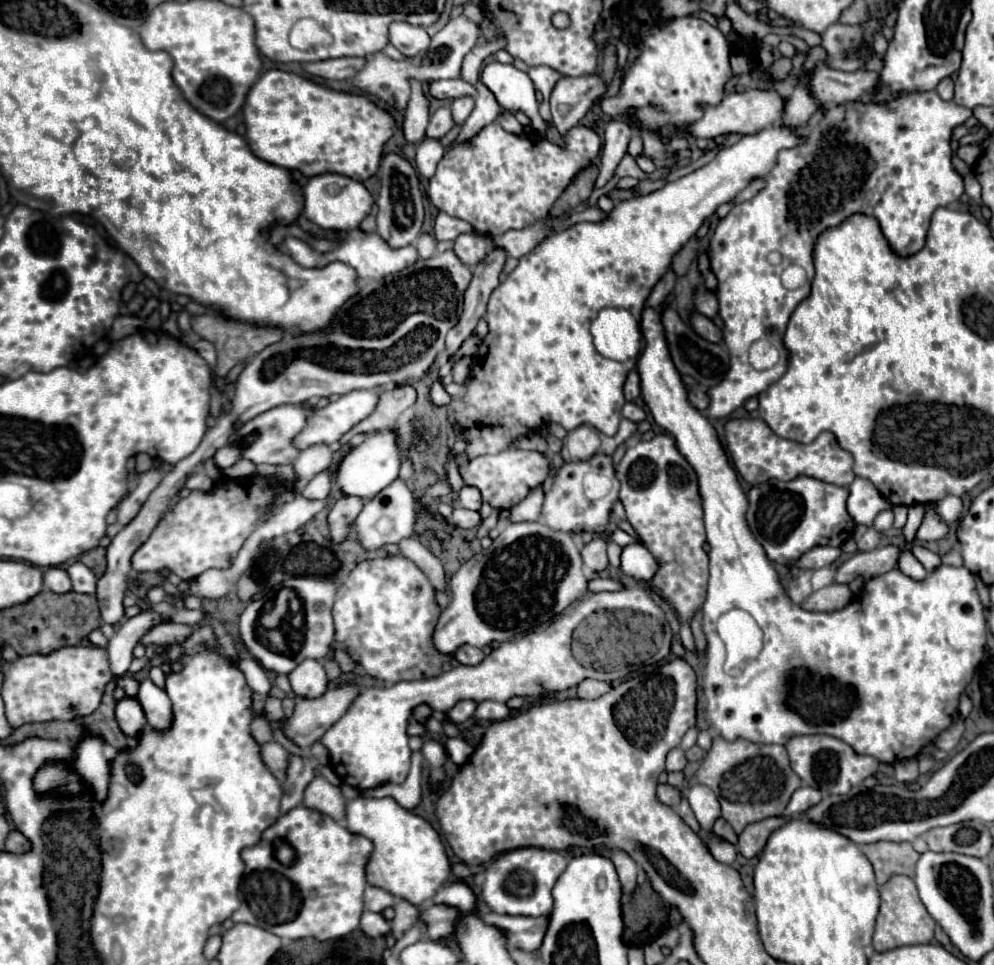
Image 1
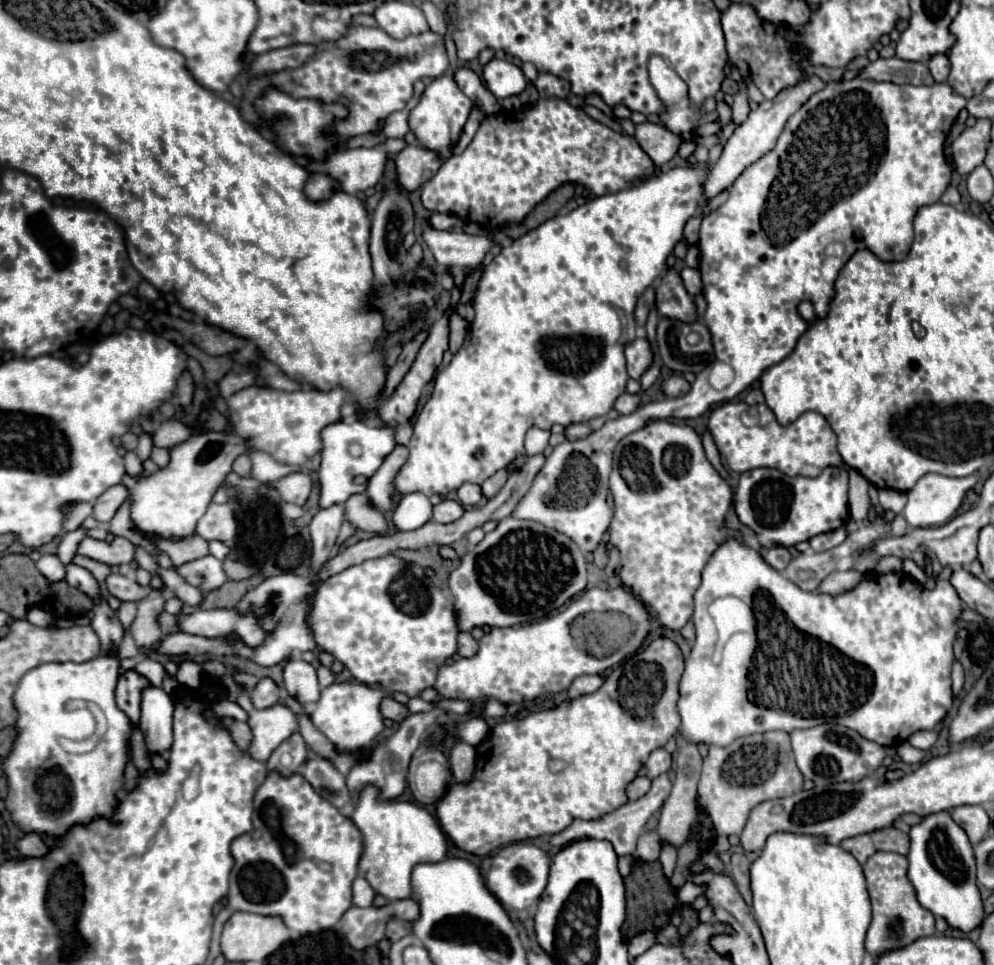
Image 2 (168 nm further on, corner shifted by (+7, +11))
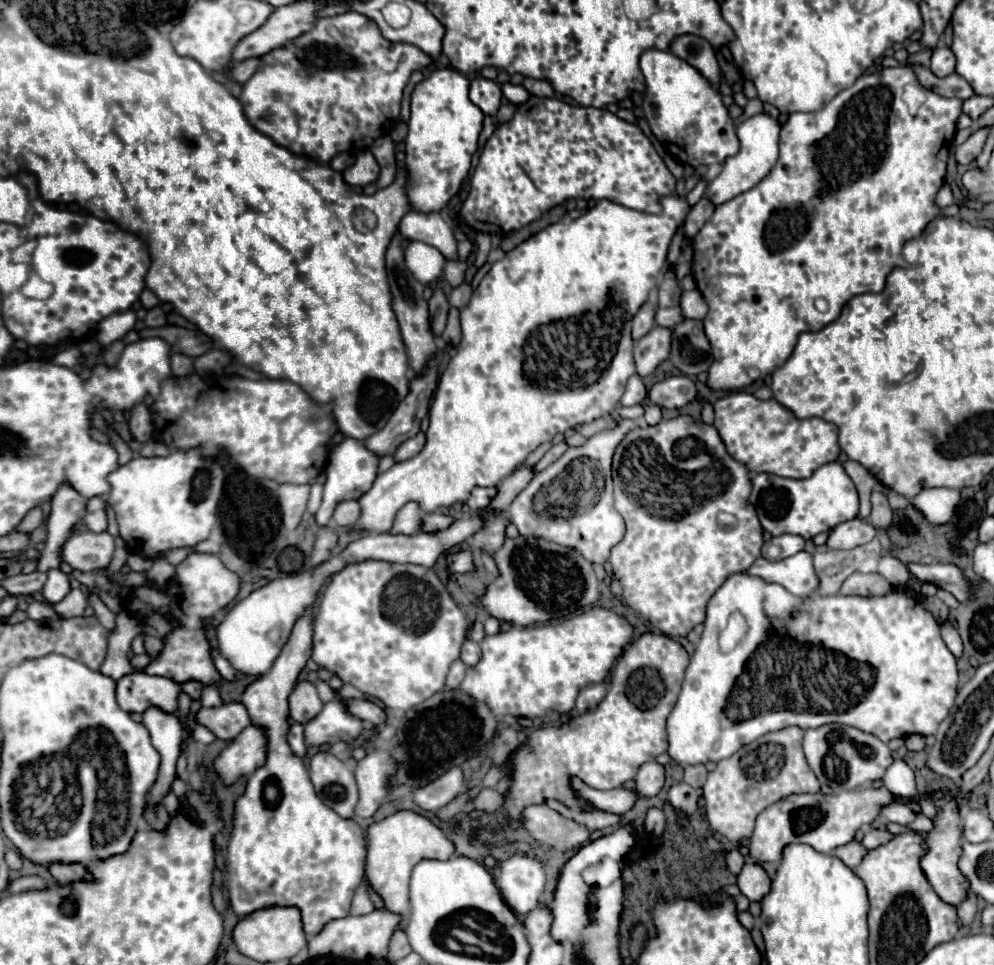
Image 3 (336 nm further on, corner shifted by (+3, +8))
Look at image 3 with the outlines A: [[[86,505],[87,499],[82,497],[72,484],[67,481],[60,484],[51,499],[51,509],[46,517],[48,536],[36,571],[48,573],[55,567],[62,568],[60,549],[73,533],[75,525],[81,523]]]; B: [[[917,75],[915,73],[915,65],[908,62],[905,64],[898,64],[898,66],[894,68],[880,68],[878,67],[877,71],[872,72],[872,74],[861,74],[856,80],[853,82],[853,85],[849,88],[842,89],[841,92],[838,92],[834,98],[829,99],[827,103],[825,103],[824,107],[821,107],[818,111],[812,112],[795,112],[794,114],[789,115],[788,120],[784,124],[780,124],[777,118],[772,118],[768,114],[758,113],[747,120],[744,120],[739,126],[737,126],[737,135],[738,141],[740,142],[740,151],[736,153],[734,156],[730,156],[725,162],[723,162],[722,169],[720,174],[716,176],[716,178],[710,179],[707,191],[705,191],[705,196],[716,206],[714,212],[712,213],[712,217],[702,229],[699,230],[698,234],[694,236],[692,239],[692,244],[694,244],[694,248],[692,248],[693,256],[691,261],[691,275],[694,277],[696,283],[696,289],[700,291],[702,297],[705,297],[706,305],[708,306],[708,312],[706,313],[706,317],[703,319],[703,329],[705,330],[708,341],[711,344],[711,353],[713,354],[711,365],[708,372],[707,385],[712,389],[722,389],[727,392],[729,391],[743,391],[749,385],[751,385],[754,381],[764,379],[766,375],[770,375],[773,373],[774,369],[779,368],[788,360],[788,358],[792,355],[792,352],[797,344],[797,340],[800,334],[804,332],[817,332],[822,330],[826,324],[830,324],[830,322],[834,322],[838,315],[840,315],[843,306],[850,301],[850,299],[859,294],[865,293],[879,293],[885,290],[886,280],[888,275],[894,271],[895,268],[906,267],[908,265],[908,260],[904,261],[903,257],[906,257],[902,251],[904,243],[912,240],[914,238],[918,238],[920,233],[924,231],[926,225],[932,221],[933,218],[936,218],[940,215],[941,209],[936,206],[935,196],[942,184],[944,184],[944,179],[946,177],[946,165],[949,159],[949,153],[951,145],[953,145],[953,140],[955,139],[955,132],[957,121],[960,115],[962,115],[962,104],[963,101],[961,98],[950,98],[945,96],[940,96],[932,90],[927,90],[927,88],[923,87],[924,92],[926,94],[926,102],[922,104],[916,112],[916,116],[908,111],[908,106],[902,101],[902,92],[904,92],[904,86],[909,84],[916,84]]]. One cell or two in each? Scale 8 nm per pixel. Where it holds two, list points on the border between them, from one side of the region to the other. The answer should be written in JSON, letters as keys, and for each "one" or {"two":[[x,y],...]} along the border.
{"A":"one","B":{"two":[[781,125],[778,132],[778,157],[771,169],[753,186],[717,207]]}}

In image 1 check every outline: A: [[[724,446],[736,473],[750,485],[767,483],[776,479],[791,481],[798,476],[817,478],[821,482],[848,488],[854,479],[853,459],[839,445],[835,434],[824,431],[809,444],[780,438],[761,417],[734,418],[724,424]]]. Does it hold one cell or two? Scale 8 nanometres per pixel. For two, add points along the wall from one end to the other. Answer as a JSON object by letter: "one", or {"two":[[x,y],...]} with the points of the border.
{"A":"one"}

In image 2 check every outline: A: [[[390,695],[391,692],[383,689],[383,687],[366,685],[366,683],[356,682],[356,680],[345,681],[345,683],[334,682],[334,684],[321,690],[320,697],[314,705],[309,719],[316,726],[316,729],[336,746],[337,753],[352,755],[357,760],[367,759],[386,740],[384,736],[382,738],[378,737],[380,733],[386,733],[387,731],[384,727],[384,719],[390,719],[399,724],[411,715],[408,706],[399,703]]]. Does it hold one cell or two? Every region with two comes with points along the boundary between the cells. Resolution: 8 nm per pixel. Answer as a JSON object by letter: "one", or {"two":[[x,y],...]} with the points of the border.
{"A":{"two":[[389,696],[379,705],[379,711],[384,718]]}}

